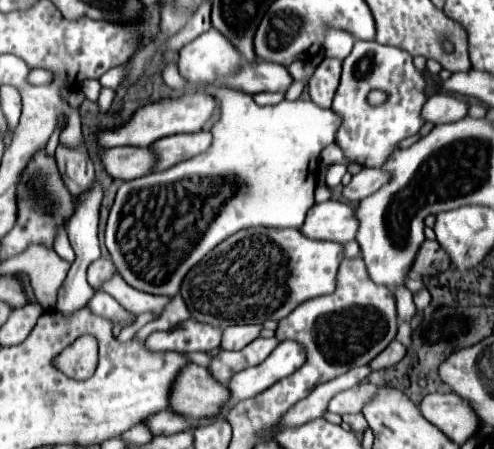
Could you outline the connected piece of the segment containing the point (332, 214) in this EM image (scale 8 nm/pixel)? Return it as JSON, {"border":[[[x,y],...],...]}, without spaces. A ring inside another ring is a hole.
{"border":[[[330,199],[310,207],[300,231],[310,239],[346,243],[356,235],[356,217],[346,203]]]}

